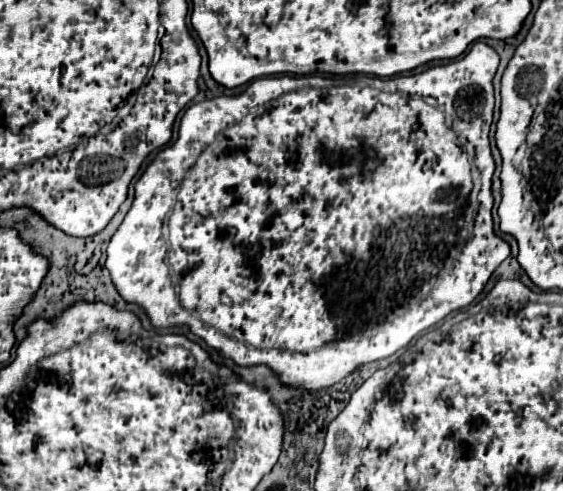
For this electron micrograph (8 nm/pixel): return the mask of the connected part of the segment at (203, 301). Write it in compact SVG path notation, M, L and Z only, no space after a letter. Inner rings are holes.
M475 42L465 56L455 58L453 62L431 66L419 74L388 79L375 78L375 82L371 84L393 94L385 94L379 88L371 86L355 86L347 82L337 84L337 78L273 76L253 80L243 94L219 96L189 106L181 116L179 138L173 144L165 146L161 152L157 152L153 162L135 182L133 206L109 242L109 258L105 266L117 292L123 296L125 302L141 306L153 328L187 326L195 336L203 338L207 346L217 350L221 358L229 358L237 366L265 364L271 368L273 374L279 376L281 386L305 390L309 394L335 386L337 382L359 370L363 364L393 356L397 350L405 348L417 334L437 324L447 314L471 304L485 288L493 270L511 252L509 244L495 234L493 218L489 214L495 202L491 190L495 162L491 156L489 131L495 106L491 80L497 72L497 66L497 52L485 42ZM443 90L447 94L447 100L455 100L457 96L457 102L461 102L461 118L457 116L459 112L455 112L455 106L443 108L445 112L439 108L437 96L441 96ZM167 212L175 214L175 228L169 228L169 250L165 248L165 242L161 238L161 224Z

